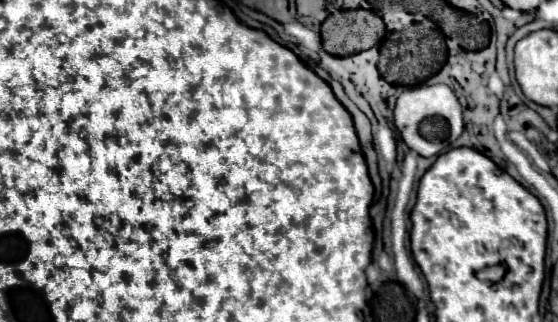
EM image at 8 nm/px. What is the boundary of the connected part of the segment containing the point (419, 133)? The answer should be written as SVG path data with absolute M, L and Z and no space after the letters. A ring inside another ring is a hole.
M422 84L416 88L408 88L396 102L394 124L402 140L408 144L408 148L426 158L444 152L464 130L462 108L454 92L446 84L432 84L432 86Z

